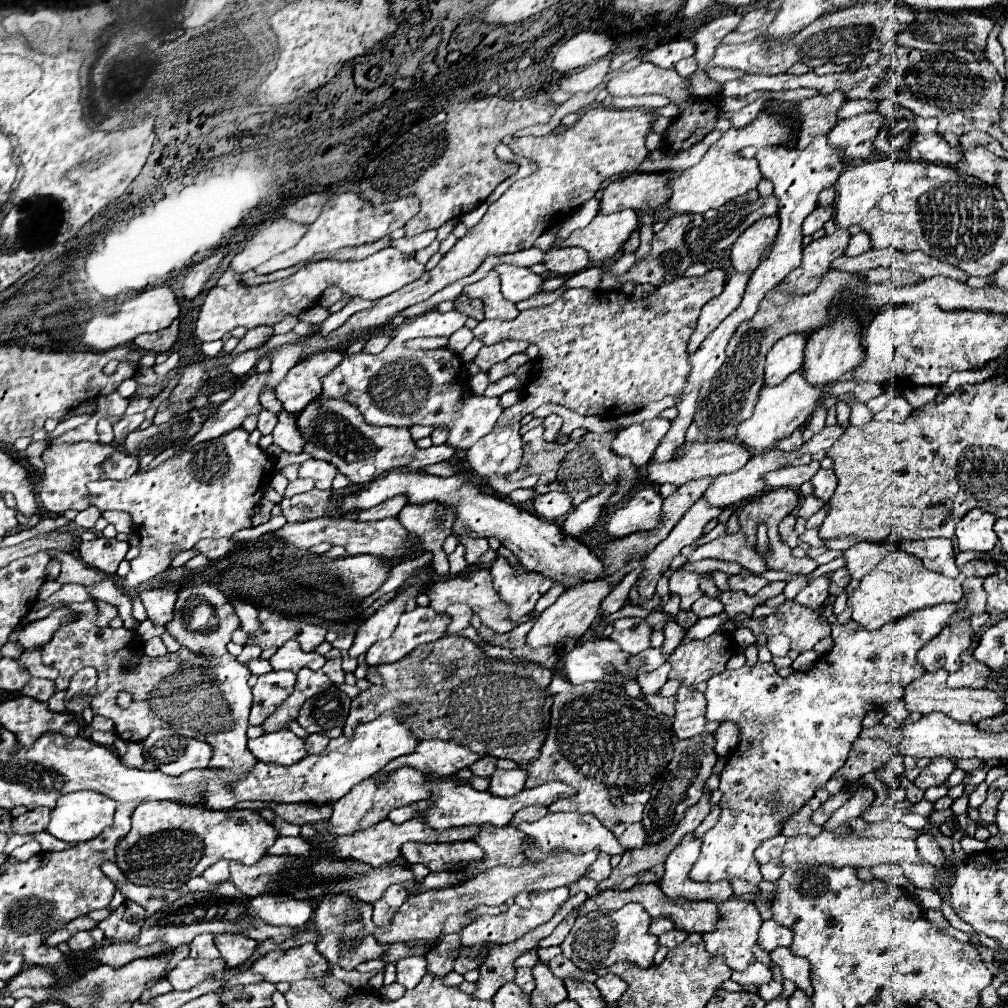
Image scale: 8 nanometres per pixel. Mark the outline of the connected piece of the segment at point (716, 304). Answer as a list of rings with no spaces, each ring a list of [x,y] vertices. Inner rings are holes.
[[[733,272],[729,282],[725,284],[725,290],[703,306],[699,322],[697,322],[697,330],[693,332],[689,340],[689,352],[695,352],[699,344],[739,306],[745,286],[749,282],[749,276],[751,272]]]

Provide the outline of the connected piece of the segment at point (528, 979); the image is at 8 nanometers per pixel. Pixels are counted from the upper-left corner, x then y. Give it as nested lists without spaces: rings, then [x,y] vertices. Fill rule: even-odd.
[[[517,968],[515,982],[517,982],[527,994],[531,994],[533,988],[535,988],[535,980],[533,980],[533,976],[531,976],[531,968]]]

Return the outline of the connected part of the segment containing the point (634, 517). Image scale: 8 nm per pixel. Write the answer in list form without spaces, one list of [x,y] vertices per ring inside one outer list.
[[[639,488],[629,500],[617,504],[617,508],[611,512],[611,518],[605,520],[603,532],[609,538],[623,538],[633,532],[653,530],[661,514],[661,504],[663,498],[655,488]]]

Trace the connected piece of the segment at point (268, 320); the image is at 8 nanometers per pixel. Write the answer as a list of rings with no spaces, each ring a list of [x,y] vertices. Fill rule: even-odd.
[[[395,248],[379,250],[377,254],[373,254],[365,260],[359,260],[359,262],[339,262],[339,260],[311,262],[303,270],[295,272],[289,278],[283,278],[283,280],[271,282],[271,284],[263,284],[263,286],[253,286],[253,288],[241,286],[239,284],[241,276],[233,274],[233,270],[227,270],[217,280],[217,284],[209,290],[209,294],[199,310],[199,318],[195,324],[197,326],[195,336],[201,342],[207,342],[207,340],[223,338],[223,334],[231,332],[235,326],[245,326],[245,328],[253,328],[253,326],[261,326],[261,324],[273,326],[283,316],[287,316],[287,314],[297,316],[299,312],[313,306],[327,286],[339,286],[345,294],[361,296],[365,300],[379,300],[379,298],[403,288],[405,284],[415,282],[417,278],[421,278],[423,272],[425,272],[425,264],[419,264],[415,258],[403,256]]]

